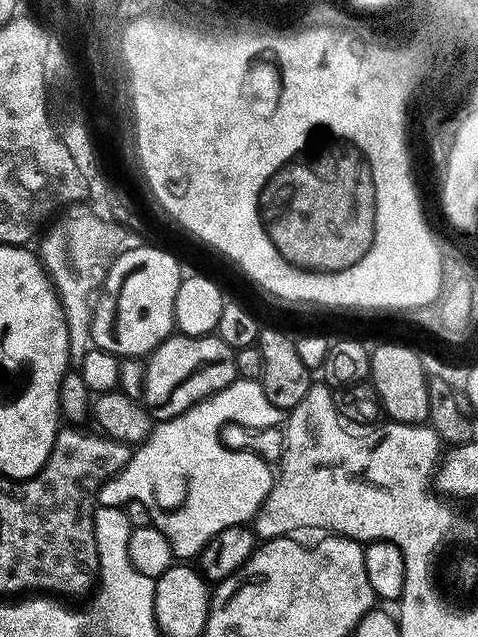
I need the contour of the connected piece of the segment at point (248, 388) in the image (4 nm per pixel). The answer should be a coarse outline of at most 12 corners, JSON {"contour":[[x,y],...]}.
{"contour":[[238,380],[154,425],[98,507],[143,504],[174,559],[252,523],[275,470],[224,426],[284,427]]}

